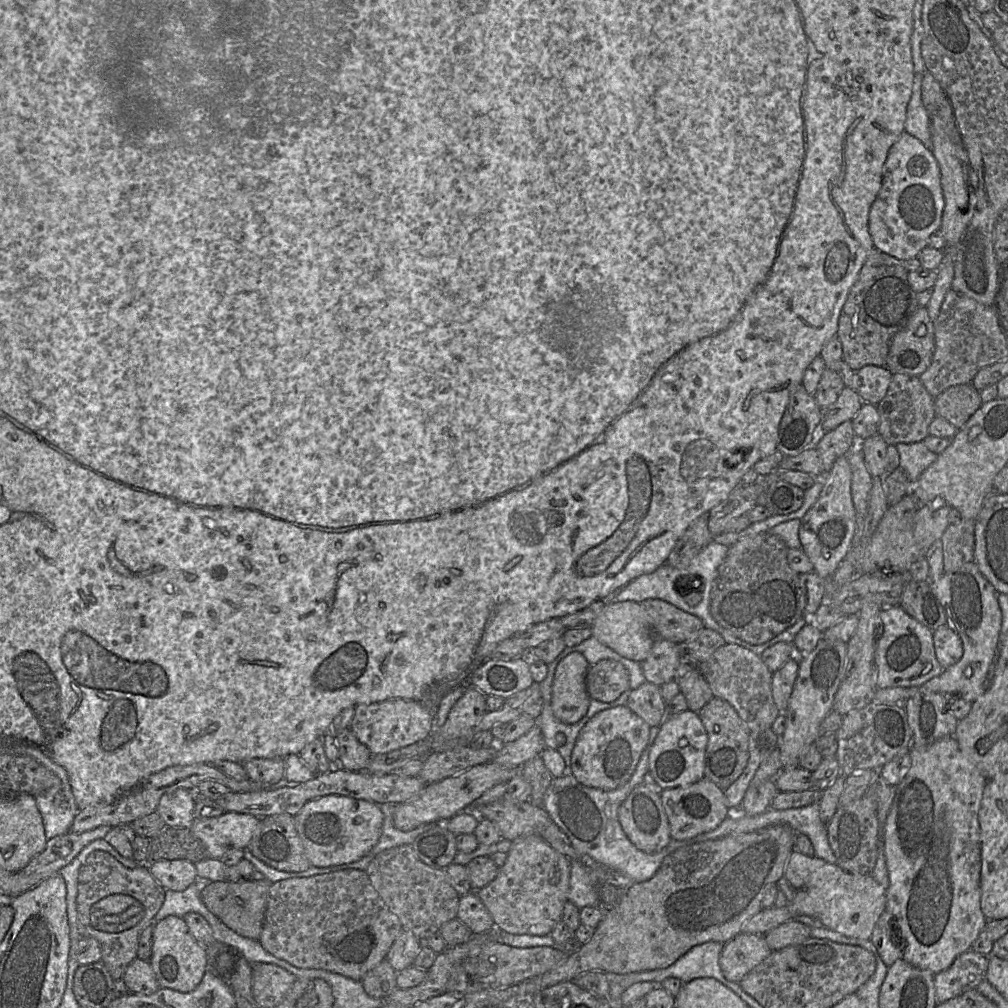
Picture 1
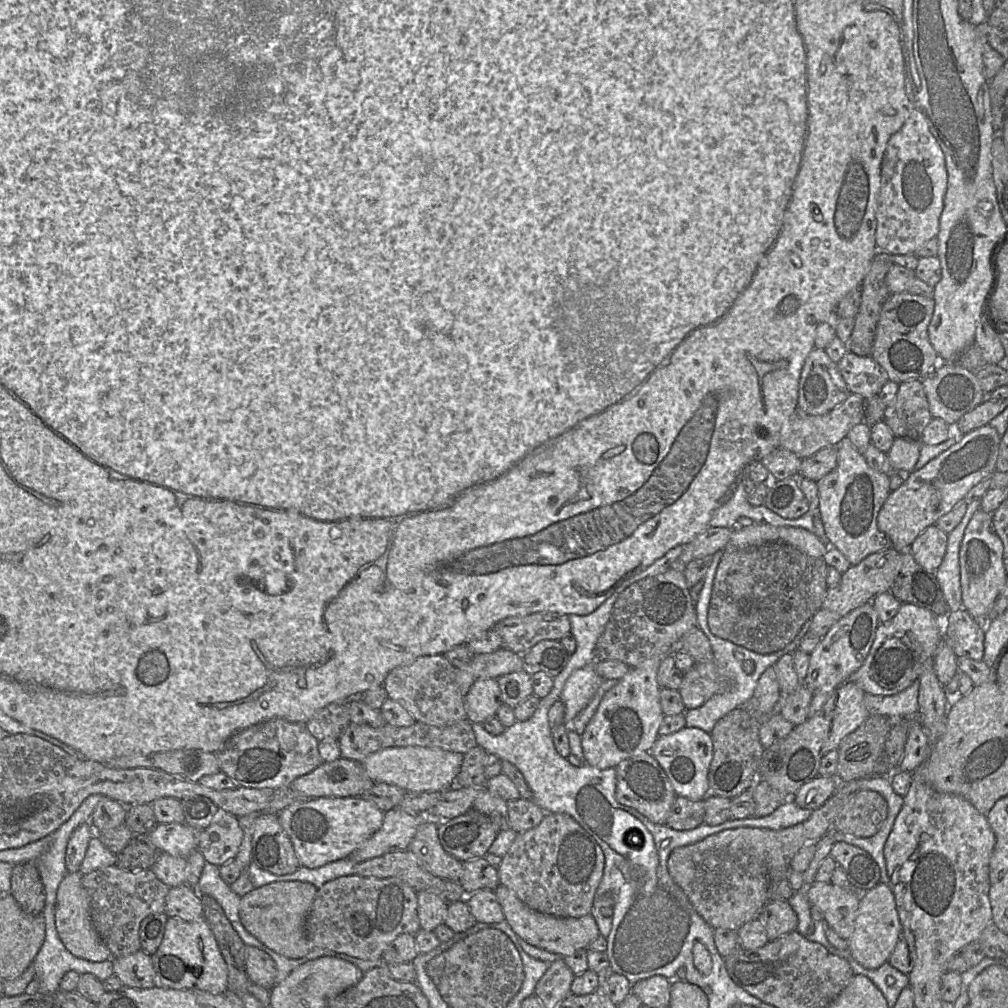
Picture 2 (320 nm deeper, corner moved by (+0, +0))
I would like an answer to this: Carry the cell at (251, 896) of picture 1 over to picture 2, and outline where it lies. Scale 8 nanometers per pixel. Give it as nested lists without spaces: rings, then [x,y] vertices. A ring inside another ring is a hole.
[[[280,881],[254,888],[241,897],[240,921],[246,930],[276,953],[289,959],[306,956],[313,948],[304,929],[318,888],[310,882]]]

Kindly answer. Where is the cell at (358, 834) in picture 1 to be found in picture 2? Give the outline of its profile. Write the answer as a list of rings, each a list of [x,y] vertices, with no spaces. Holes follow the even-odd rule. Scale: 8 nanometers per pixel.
[[[320,797],[296,802],[278,815],[302,866],[310,869],[348,858],[383,824],[384,812],[362,797]]]

